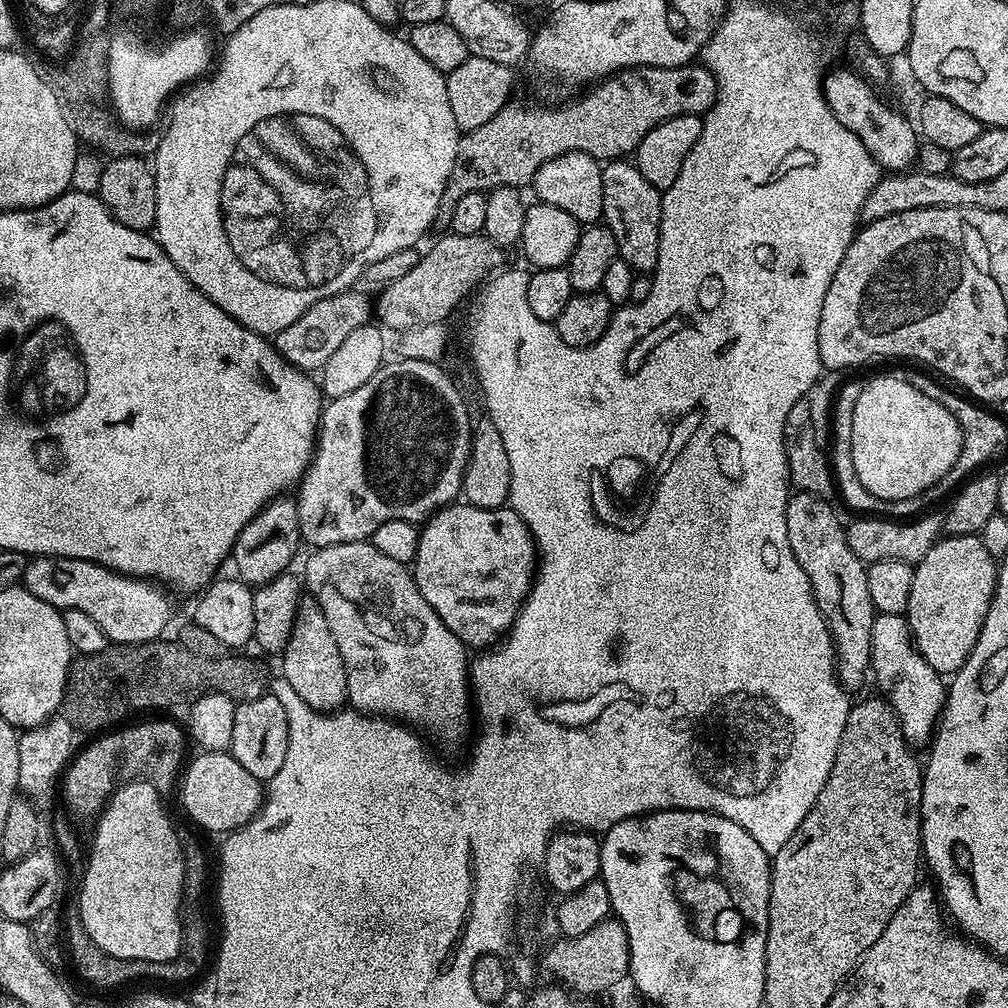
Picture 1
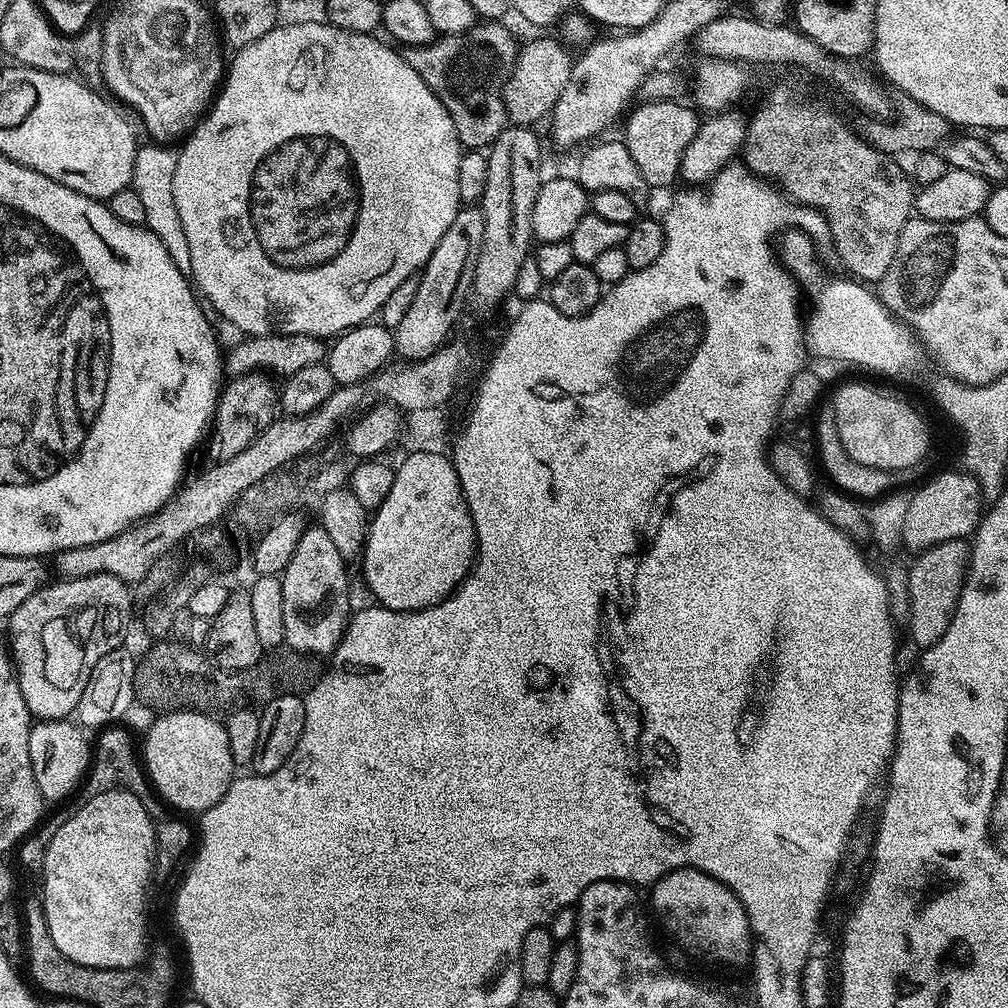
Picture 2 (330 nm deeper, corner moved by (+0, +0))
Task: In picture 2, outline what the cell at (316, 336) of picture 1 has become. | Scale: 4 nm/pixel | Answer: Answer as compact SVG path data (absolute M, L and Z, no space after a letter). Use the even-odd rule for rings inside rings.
M255 370L241 376L231 377L223 385L216 402L214 421L210 426L212 442L208 446L208 452L213 456L211 458L213 461L229 460L242 454L242 450L246 450L246 446L250 446L254 438L258 438L258 434L266 430L266 426L276 421L278 418L278 384L275 382L277 383L271 375Z

